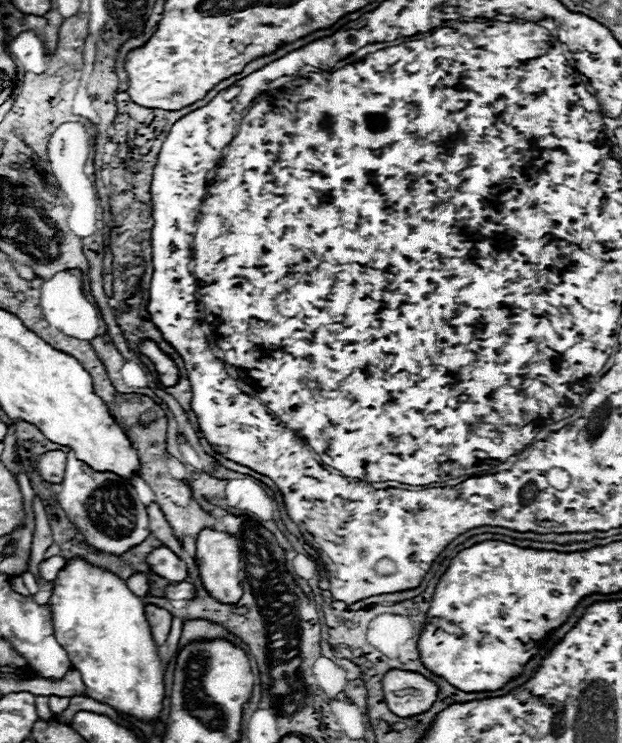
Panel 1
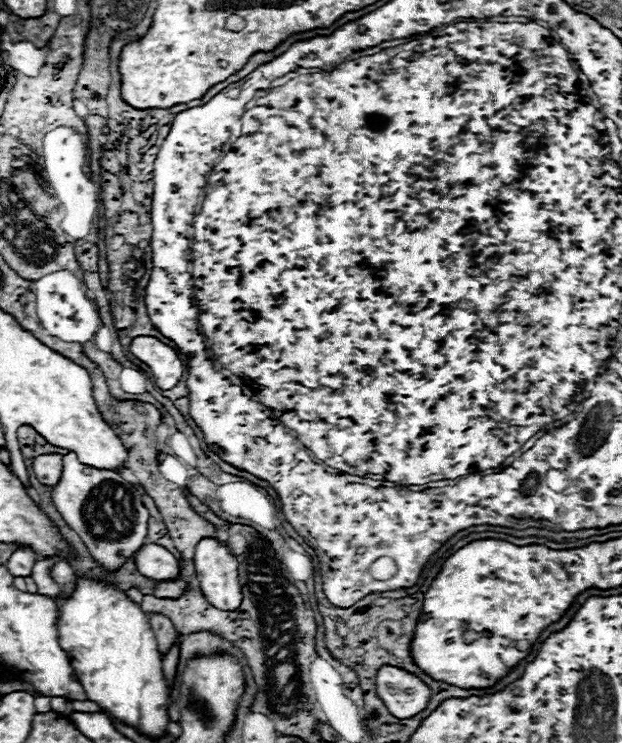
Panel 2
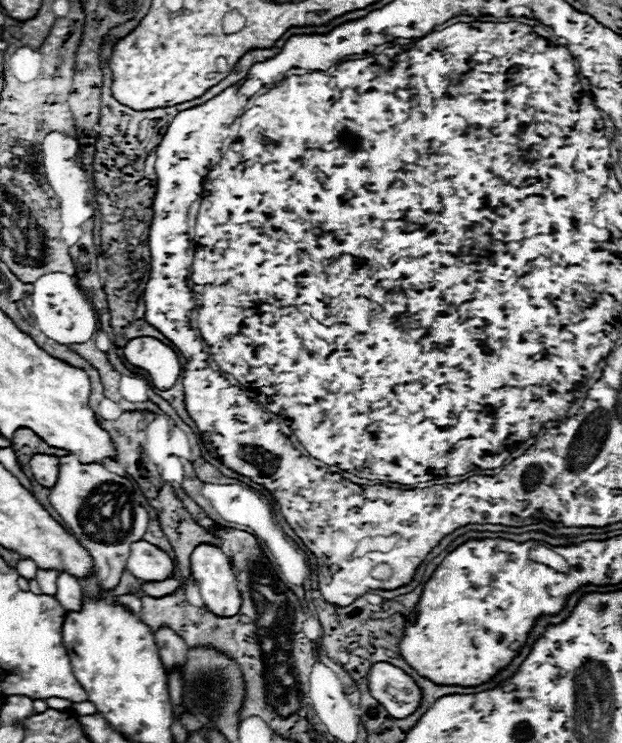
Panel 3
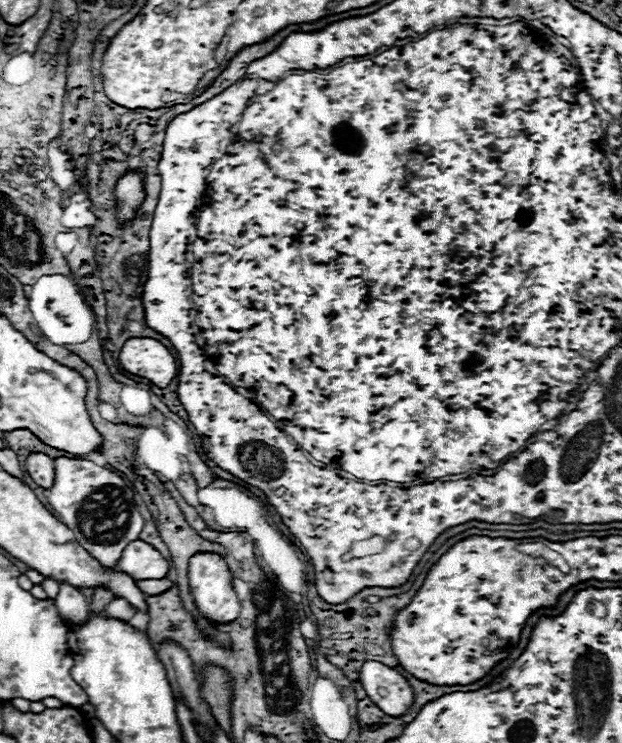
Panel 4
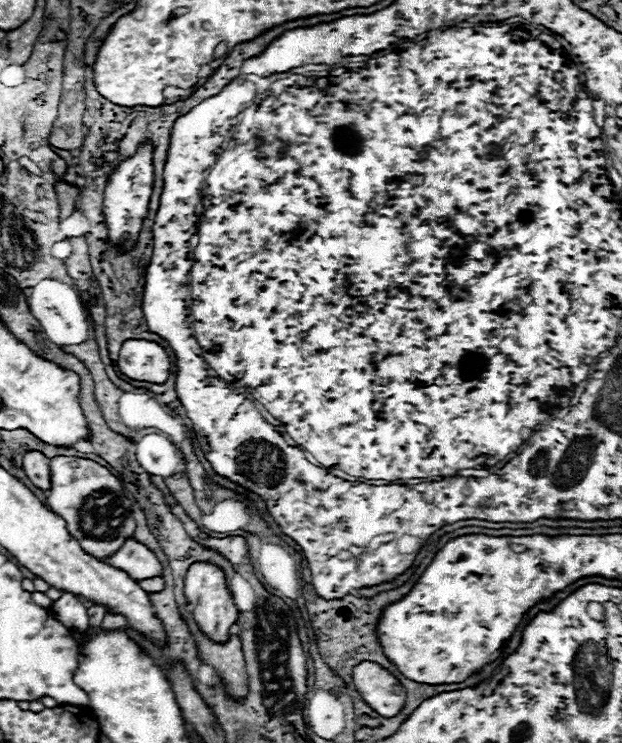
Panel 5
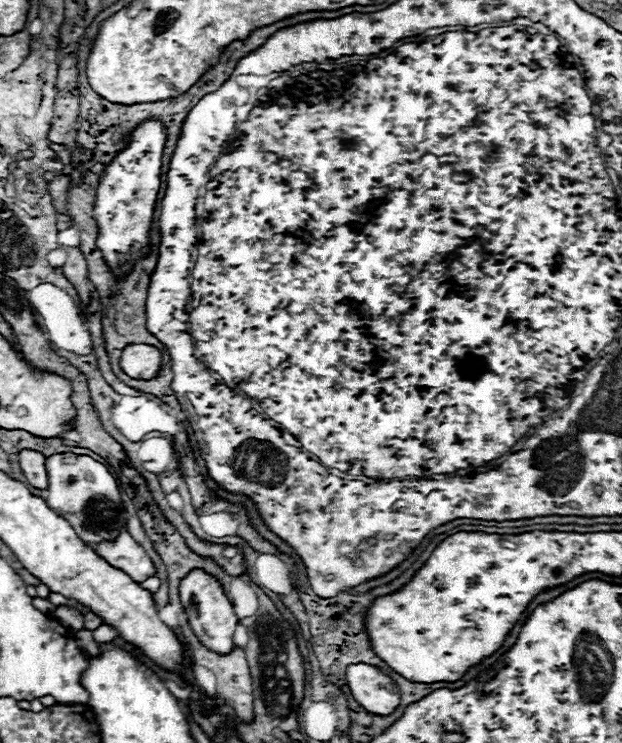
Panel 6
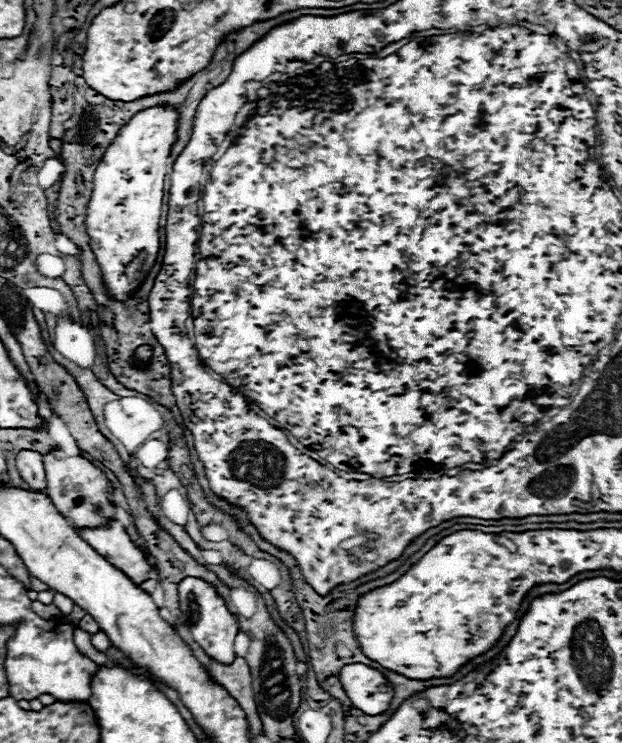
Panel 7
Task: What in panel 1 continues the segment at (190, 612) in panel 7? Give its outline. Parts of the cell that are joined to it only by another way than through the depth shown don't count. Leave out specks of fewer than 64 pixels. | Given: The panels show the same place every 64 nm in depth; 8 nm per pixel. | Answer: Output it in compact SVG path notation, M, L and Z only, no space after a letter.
M204 528L198 538L196 538L196 560L202 576L204 588L216 596L220 602L234 604L242 596L242 586L238 580L238 570L240 570L240 546L236 536L228 532L218 532L214 528Z

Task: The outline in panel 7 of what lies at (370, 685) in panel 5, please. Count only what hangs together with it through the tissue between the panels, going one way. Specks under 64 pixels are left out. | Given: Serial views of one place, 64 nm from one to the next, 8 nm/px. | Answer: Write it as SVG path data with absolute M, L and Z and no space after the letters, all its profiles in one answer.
M346 664L340 670L340 682L352 704L364 714L374 716L390 708L394 688L376 668L366 664Z

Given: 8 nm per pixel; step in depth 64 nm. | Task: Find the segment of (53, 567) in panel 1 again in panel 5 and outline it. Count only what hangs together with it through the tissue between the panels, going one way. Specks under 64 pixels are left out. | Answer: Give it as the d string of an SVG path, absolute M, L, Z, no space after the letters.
M62 592L62 596L52 604L52 610L56 612L56 618L66 626L66 628L72 628L72 630L88 630L88 624L90 624L90 618L88 618L88 612L82 604L82 600L72 594L72 592Z

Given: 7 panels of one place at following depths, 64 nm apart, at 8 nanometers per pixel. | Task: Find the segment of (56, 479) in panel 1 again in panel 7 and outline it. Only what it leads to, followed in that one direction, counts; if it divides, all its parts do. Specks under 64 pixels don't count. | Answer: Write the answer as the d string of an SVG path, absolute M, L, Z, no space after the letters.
M32 450L18 452L16 454L16 468L32 490L44 490L46 488L46 474L44 474L44 464L42 464L42 454L32 452Z

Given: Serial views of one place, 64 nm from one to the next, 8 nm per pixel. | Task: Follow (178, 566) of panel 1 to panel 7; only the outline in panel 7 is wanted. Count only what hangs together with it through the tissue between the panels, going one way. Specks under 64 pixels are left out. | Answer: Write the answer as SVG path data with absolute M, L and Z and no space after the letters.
M112 522L110 528L76 532L112 566L120 568L134 584L142 584L150 578L152 566L146 562L144 552L130 540L126 530L118 522Z

